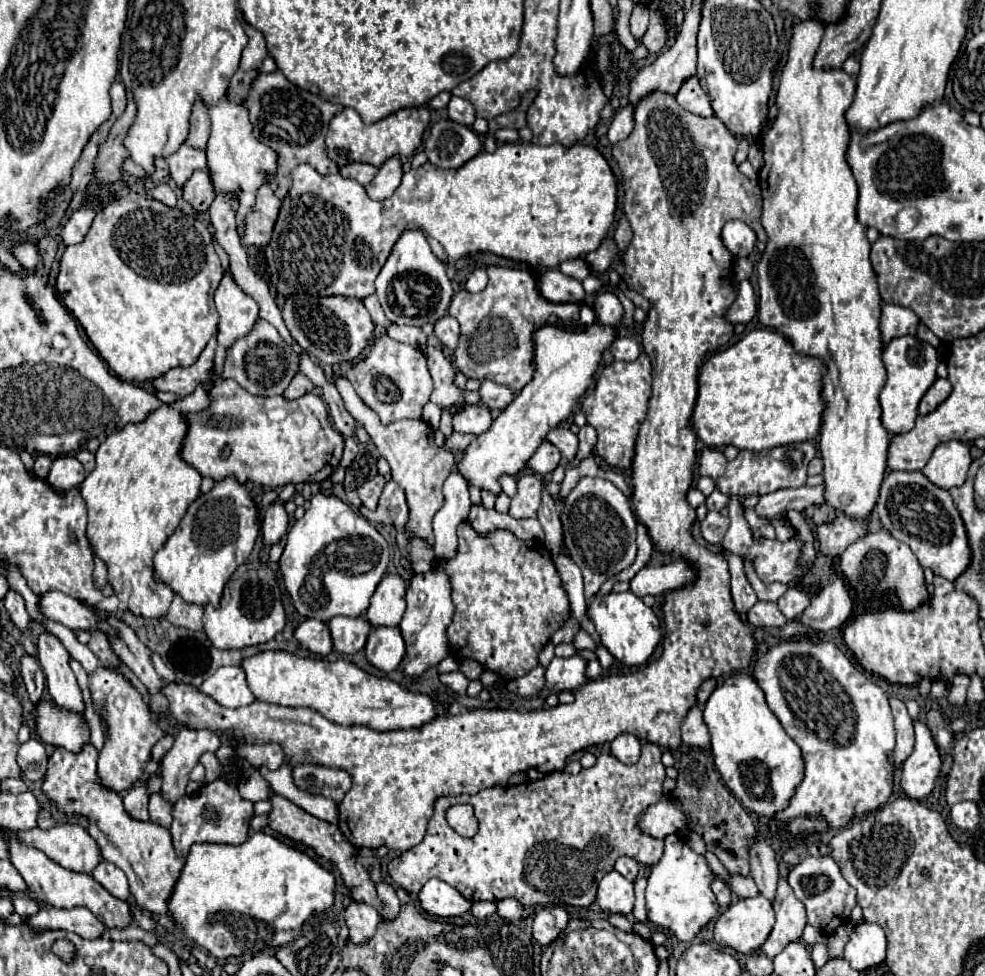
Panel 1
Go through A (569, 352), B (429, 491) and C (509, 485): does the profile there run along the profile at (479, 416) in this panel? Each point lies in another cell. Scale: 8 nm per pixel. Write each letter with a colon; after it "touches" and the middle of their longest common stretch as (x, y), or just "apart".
A: touches (485, 430)
B: apart
C: apart

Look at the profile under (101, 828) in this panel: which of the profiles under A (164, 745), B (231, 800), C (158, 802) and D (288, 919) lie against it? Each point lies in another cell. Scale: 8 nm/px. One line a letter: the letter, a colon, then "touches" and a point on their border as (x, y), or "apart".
A: apart
B: touches (173, 846)
C: touches (158, 824)
D: touches (174, 887)

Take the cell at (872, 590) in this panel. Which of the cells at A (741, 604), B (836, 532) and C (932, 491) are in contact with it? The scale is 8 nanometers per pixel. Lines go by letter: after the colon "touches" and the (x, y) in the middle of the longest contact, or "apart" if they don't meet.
A: apart
B: touches (851, 544)
C: touches (906, 544)

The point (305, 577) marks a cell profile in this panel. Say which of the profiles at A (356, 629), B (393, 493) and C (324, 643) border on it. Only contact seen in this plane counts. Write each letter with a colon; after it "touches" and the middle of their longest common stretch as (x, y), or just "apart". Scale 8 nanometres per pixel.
A: touches (345, 616)
B: touches (366, 518)
C: touches (317, 618)

